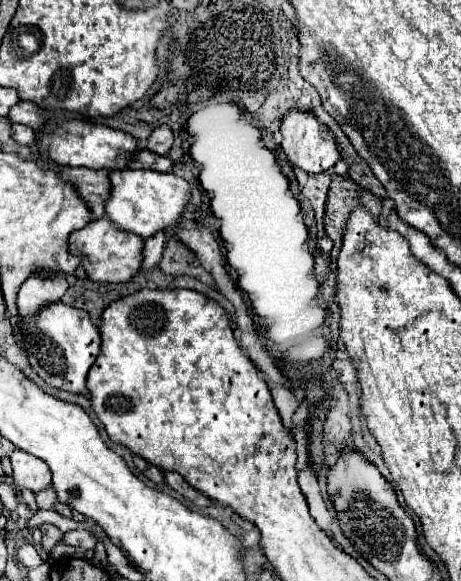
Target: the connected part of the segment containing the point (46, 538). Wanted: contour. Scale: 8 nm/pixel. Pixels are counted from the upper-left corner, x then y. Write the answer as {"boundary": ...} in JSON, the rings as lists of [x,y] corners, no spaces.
{"boundary":[[[43,525],[41,531],[43,531],[42,544],[45,545],[45,551],[49,554],[53,547],[61,541],[61,531],[55,525]]]}

